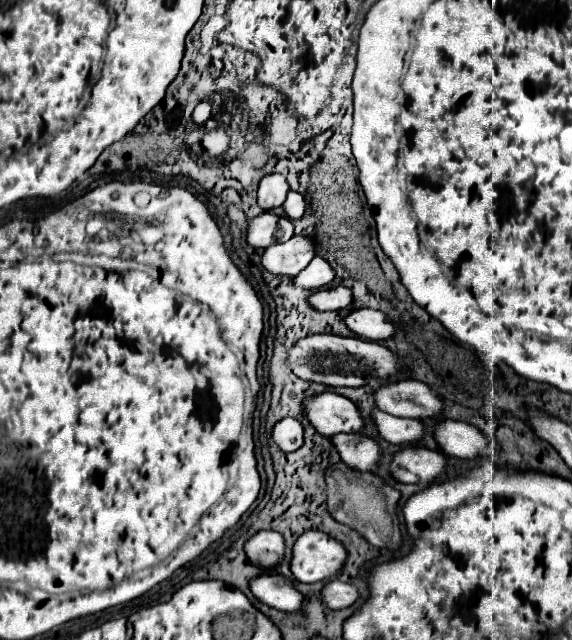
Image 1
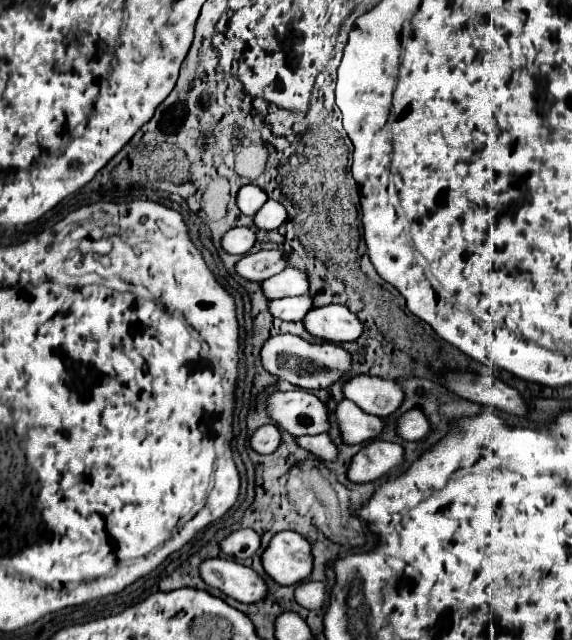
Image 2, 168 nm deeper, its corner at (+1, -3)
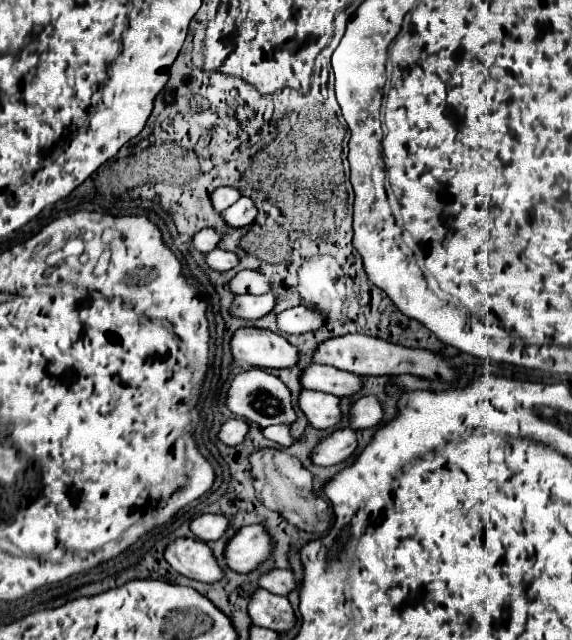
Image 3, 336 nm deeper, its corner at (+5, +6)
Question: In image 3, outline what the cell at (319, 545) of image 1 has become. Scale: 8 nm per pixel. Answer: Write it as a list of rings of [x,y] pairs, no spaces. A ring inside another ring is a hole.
[[[245,526],[225,548],[225,566],[235,572],[253,572],[259,564],[271,558],[273,538],[265,526]]]

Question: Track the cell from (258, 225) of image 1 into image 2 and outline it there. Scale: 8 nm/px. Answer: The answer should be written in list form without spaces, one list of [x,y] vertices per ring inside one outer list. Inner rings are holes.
[[[249,227],[229,229],[221,237],[223,251],[227,251],[231,255],[245,255],[253,245],[255,245],[255,229],[249,229]]]

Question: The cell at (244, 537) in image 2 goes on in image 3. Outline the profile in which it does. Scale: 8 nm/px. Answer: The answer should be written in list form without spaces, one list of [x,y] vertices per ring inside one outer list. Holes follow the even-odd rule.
[[[201,514],[191,522],[191,532],[203,542],[219,540],[227,534],[227,530],[229,530],[229,518],[221,514]]]

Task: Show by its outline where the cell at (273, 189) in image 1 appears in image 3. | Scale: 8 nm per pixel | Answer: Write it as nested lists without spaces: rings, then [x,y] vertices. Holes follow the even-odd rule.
[[[221,186],[221,188],[217,188],[217,190],[213,192],[213,196],[211,196],[213,208],[219,210],[219,212],[223,212],[227,206],[235,204],[239,198],[241,198],[241,190],[235,188],[235,186]]]

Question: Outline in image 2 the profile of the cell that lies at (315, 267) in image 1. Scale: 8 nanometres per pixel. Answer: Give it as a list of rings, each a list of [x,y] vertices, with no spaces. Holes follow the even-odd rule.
[[[287,267],[281,273],[261,281],[261,291],[269,301],[281,299],[281,297],[291,297],[291,295],[307,295],[307,291],[309,291],[307,275],[299,269]]]

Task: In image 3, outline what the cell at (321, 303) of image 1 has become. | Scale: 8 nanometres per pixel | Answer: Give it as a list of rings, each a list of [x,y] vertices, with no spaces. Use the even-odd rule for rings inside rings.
[[[267,292],[267,294],[261,294],[261,296],[237,296],[233,306],[231,306],[231,312],[239,318],[245,318],[245,320],[257,320],[257,318],[263,318],[267,316],[269,312],[273,312],[273,308],[277,306],[277,296],[273,292]]]

